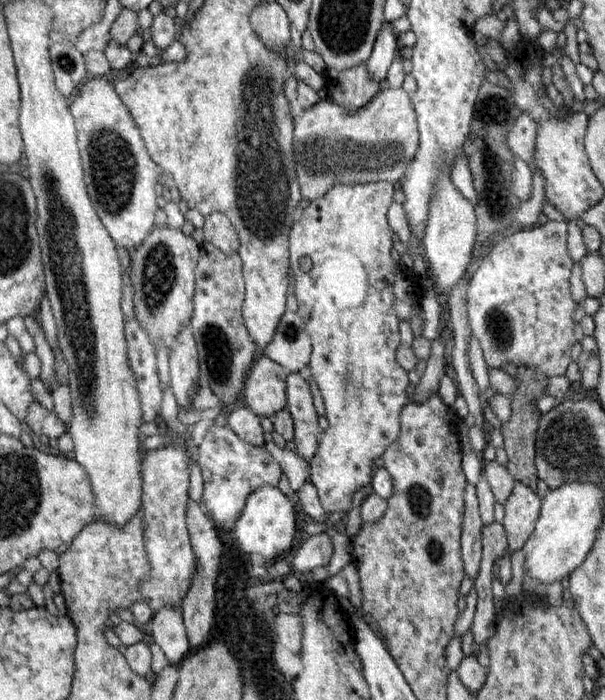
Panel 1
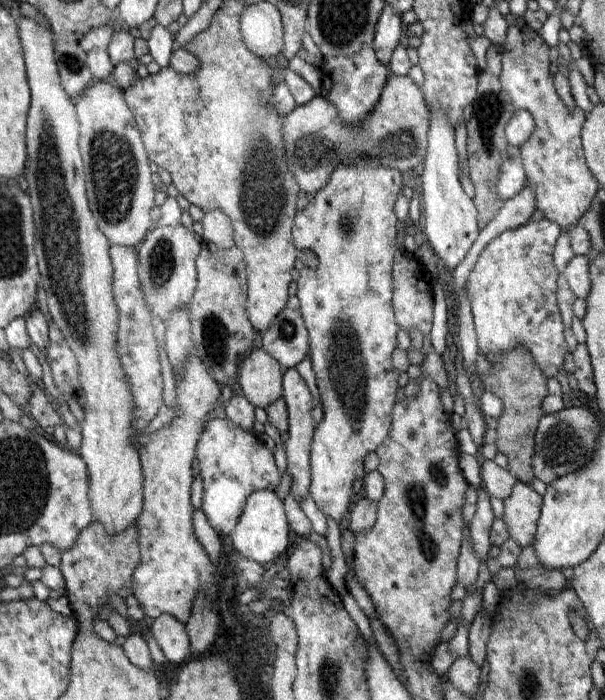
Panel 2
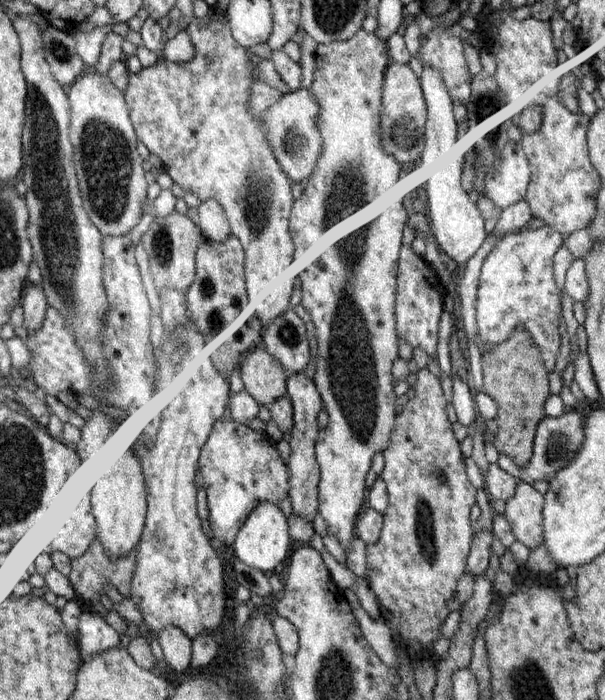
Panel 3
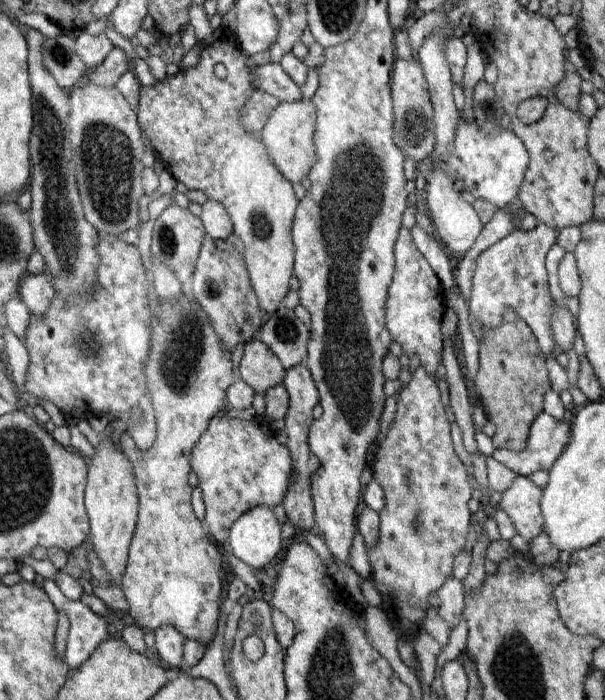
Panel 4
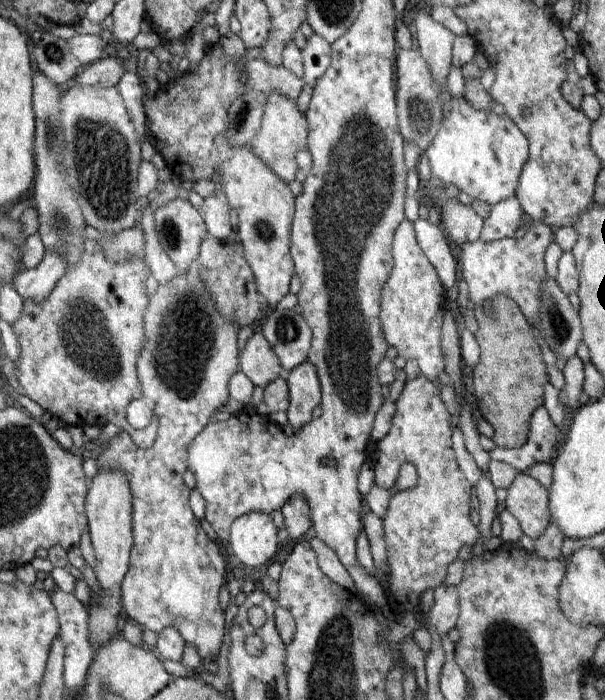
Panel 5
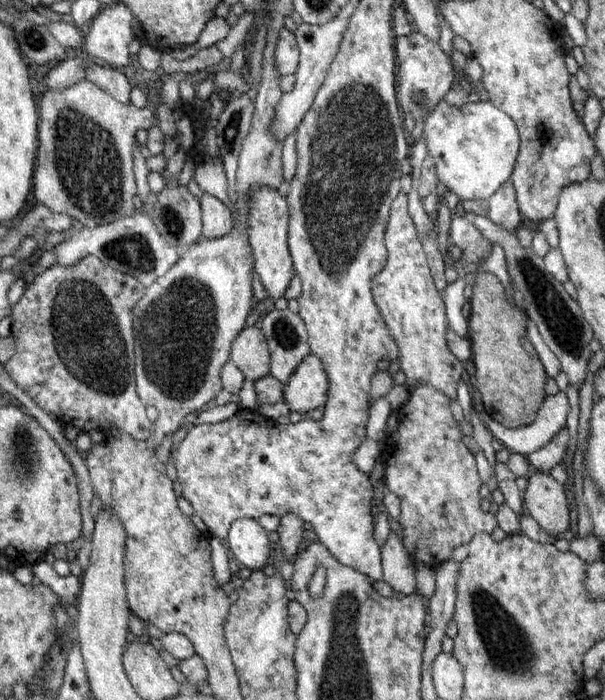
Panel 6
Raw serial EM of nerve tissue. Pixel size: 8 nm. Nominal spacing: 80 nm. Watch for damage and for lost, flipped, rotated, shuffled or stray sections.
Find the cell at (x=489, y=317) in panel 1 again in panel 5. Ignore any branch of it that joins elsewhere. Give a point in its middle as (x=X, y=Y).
(x=515, y=268)

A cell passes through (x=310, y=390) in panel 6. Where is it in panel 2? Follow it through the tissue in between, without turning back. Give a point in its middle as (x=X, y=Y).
(x=299, y=400)

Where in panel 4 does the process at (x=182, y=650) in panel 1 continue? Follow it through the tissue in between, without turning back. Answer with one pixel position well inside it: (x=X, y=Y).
(x=170, y=643)

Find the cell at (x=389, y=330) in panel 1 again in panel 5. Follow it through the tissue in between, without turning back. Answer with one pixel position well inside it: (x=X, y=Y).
(x=355, y=194)

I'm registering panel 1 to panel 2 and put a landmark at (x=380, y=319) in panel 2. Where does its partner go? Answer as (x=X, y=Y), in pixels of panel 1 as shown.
(x=378, y=323)

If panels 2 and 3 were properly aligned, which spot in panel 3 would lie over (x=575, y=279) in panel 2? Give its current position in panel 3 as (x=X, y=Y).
(x=579, y=283)

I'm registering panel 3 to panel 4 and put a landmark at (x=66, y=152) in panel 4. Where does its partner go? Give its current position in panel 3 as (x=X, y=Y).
(x=61, y=147)

